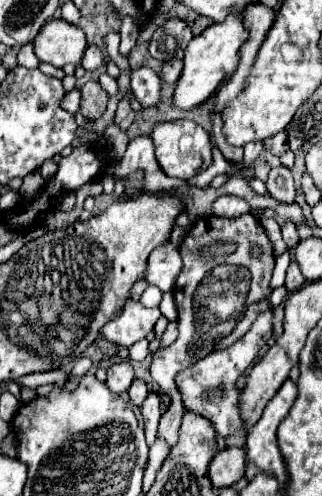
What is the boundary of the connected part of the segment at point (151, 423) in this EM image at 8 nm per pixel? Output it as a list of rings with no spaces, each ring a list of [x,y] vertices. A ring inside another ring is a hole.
[[[150,392],[148,398],[144,400],[144,404],[140,406],[142,410],[142,416],[144,416],[144,430],[146,430],[146,442],[148,446],[154,442],[156,438],[156,432],[158,432],[158,422],[160,422],[160,416],[162,416],[162,410],[160,410],[160,396],[156,392]]]

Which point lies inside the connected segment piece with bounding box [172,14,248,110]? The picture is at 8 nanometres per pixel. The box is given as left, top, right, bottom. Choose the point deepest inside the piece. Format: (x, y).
(211, 55)

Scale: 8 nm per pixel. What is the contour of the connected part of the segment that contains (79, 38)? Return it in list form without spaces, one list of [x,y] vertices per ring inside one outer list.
[[[50,20],[34,38],[34,52],[42,62],[56,68],[66,64],[80,66],[86,50],[86,36],[82,28],[64,20]]]

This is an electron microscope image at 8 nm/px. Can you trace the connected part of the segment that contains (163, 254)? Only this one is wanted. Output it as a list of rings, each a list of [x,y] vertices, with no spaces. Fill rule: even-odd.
[[[174,244],[156,248],[148,258],[146,280],[152,286],[158,286],[162,292],[168,292],[168,290],[172,290],[174,280],[180,274],[180,266],[182,266],[182,258]]]

